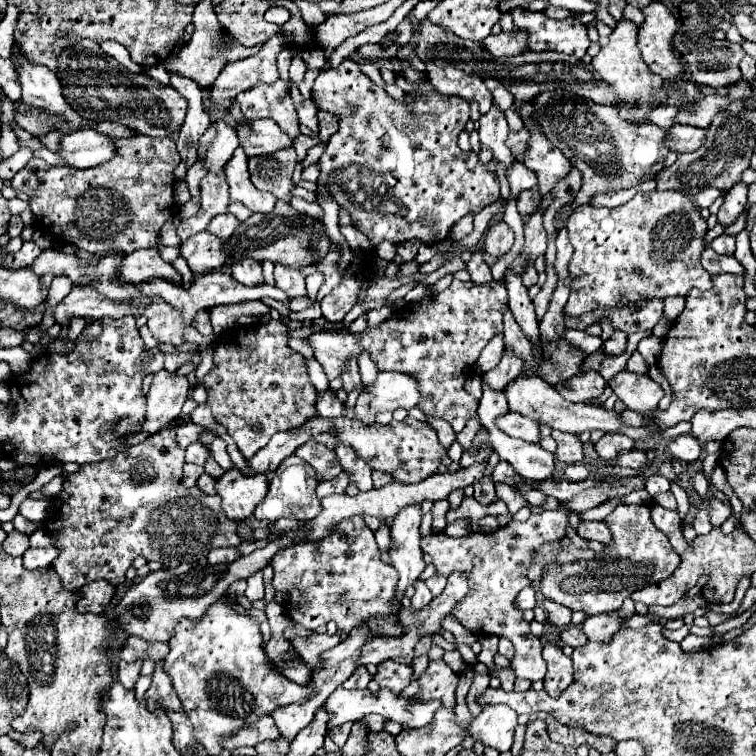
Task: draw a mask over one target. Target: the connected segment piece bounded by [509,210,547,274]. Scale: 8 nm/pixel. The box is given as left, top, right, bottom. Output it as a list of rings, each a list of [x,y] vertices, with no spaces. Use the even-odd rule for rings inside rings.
[[[537,210],[537,214],[533,214],[525,220],[525,246],[523,246],[523,252],[509,266],[515,274],[521,274],[527,262],[535,262],[537,256],[545,254],[547,232],[543,228],[543,216],[545,216],[545,210]]]

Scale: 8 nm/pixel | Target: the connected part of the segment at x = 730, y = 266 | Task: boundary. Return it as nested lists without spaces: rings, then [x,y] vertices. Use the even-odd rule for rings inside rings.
[[[707,246],[701,254],[701,264],[709,274],[721,274],[721,272],[729,272],[729,274],[743,274],[745,268],[743,264],[733,256],[733,254],[717,254],[711,246]]]

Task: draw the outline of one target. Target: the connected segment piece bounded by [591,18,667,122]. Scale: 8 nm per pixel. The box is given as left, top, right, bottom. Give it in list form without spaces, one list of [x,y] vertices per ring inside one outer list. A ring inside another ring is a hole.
[[[621,18],[609,36],[609,44],[599,50],[599,54],[591,60],[591,64],[599,72],[601,80],[609,82],[615,88],[615,94],[619,98],[619,116],[625,120],[631,120],[631,122],[645,122],[645,114],[649,110],[661,106],[667,100],[667,96],[659,90],[663,84],[663,78],[649,70],[649,66],[643,62],[643,58],[637,50],[637,30],[639,28],[635,22]],[[653,88],[657,88],[657,94],[651,94]],[[625,102],[637,104],[637,108],[625,108],[623,106]]]

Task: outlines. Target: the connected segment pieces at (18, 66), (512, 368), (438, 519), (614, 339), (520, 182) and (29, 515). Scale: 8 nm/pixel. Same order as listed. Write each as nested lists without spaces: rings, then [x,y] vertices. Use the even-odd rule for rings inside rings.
[[[19,52],[15,56],[15,74],[21,86],[21,100],[25,104],[63,116],[71,130],[81,128],[81,116],[65,102],[55,72],[43,64],[31,62],[25,54]]]
[[[509,346],[503,348],[503,356],[501,362],[483,374],[483,380],[491,384],[491,388],[495,390],[503,390],[503,386],[507,382],[511,382],[513,378],[517,378],[523,372],[523,362],[521,358],[517,358],[517,354],[513,354],[513,350],[509,350]]]
[[[441,500],[441,502],[433,504],[433,508],[431,508],[433,532],[443,532],[443,514],[447,514],[447,510],[449,510],[449,502],[447,500]]]
[[[615,330],[613,336],[603,346],[607,346],[609,354],[621,354],[621,352],[625,352],[625,342],[627,342],[627,334]]]
[[[515,160],[513,166],[507,170],[507,180],[509,180],[509,186],[511,186],[511,194],[513,196],[517,196],[521,190],[533,188],[537,184],[537,176],[533,174],[533,170],[529,170],[519,160]]]
[[[25,499],[19,506],[19,513],[31,522],[43,522],[49,516],[48,500]]]

